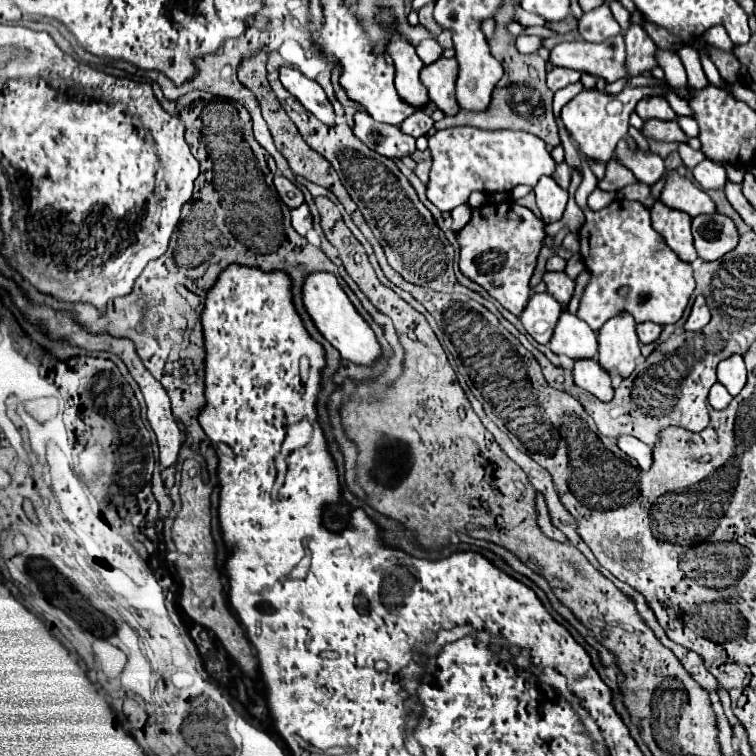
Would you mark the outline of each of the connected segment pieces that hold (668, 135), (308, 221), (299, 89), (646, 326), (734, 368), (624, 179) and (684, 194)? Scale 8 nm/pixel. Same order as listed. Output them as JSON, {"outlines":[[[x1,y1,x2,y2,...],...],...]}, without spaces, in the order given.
{"outlines":[[[646,121,644,123,644,137,654,139,654,141,676,141,676,143,688,143,688,137,680,129,676,121]],[[306,203,296,207,296,209,292,209,290,215,292,215,292,227,294,227,296,233,306,235,312,229,312,217,310,217,310,211,308,211]],[[280,67,280,81,282,85,310,111,314,113,320,121,324,121,326,125,334,125,334,111,330,101,326,99,324,89,314,81,308,79,304,73,300,73,298,69,292,67]],[[642,323,642,325,638,325,636,331,638,331,638,339,640,339,640,343,648,345,648,343,654,343,654,341,660,337,662,327,656,325,656,323]],[[732,355,730,359,720,361,718,365,718,381,728,389,730,395,738,395,746,385,746,367,740,355]],[[612,159,606,165,606,177,602,181,598,181,598,189,602,189,602,191,620,191,622,187,626,187,630,183,636,183,636,177,626,167,622,167,616,159]],[[668,171,666,185,664,185,658,199,666,207,684,211,690,217,696,217,700,213,714,213,716,211,712,199,702,189,698,189,694,183,690,183,688,177,678,175,676,171]]]}

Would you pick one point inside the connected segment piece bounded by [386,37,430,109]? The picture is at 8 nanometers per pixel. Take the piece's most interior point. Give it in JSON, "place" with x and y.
{"place":[408,64]}

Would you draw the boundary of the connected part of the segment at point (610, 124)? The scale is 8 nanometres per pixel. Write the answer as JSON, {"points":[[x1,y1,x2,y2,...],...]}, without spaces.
{"points":[[625,86,622,92,617,95,606,95,600,93,598,89,592,91,580,91,564,109,562,109,562,121,570,133,570,137,578,143,580,153,598,163,608,163,614,155,616,143,628,135,628,119,630,113,634,111,636,103,644,97,654,97,666,95,666,87,628,87]]}

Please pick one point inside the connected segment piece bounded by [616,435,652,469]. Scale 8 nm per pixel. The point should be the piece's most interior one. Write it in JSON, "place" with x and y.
{"place":[631,446]}

